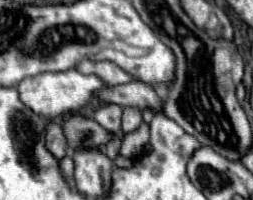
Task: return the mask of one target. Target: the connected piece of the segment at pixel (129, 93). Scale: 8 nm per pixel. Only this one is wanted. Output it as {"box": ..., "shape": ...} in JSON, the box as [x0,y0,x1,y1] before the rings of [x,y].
{"box":[95,79,161,113],"shape":[[[137,79],[125,85],[103,87],[101,91],[95,91],[95,97],[103,103],[117,103],[121,107],[137,107],[141,111],[145,107],[151,107],[155,113],[161,111],[159,95],[147,83],[141,83]]]}

